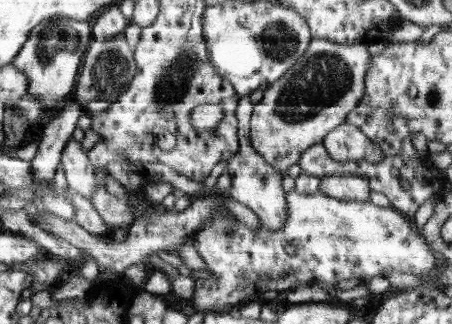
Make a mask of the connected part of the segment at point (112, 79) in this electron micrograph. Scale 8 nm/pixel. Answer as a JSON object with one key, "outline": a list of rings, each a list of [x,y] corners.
{"outline":[[[115,37],[111,40],[95,40],[91,42],[86,59],[83,60],[82,73],[79,74],[78,88],[72,101],[86,105],[93,101],[114,103],[130,87],[133,77],[138,72],[134,51],[129,47],[125,37]]]}

